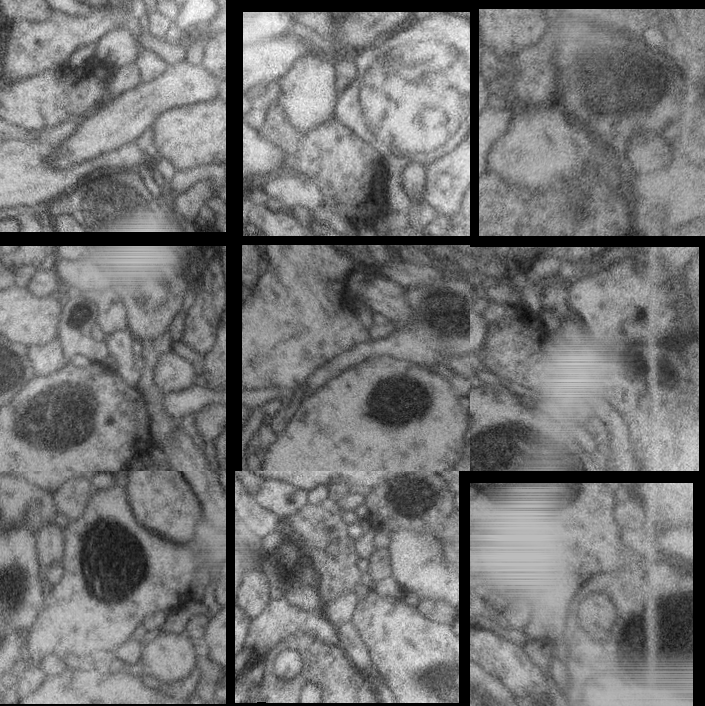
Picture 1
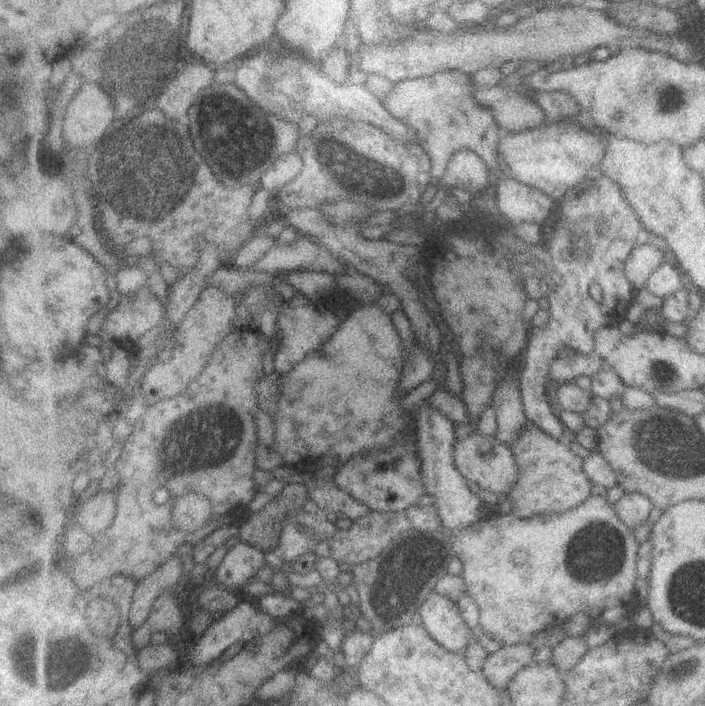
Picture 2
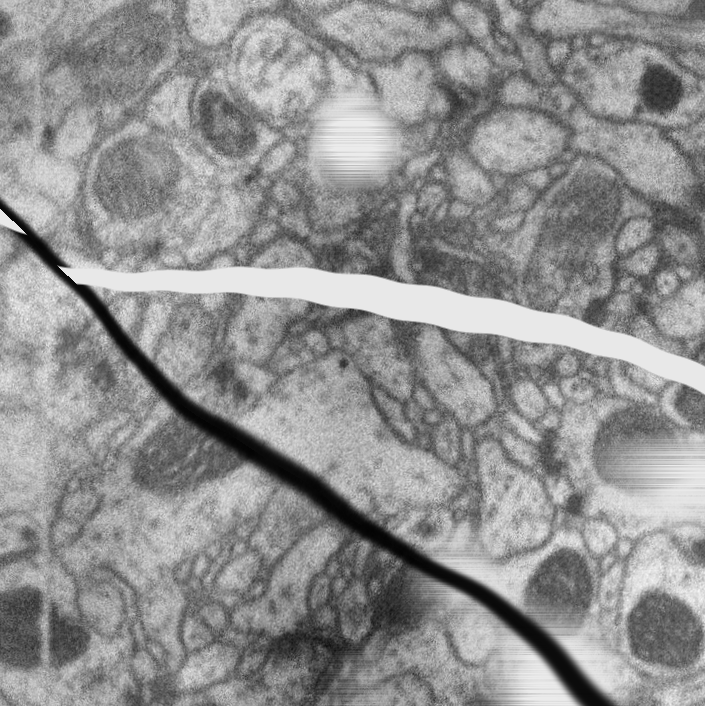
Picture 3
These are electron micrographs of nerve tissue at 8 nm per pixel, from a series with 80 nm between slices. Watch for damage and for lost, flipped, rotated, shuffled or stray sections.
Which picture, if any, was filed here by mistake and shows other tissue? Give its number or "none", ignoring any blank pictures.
none

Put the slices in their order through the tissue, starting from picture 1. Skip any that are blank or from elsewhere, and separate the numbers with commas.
1, 3, 2

